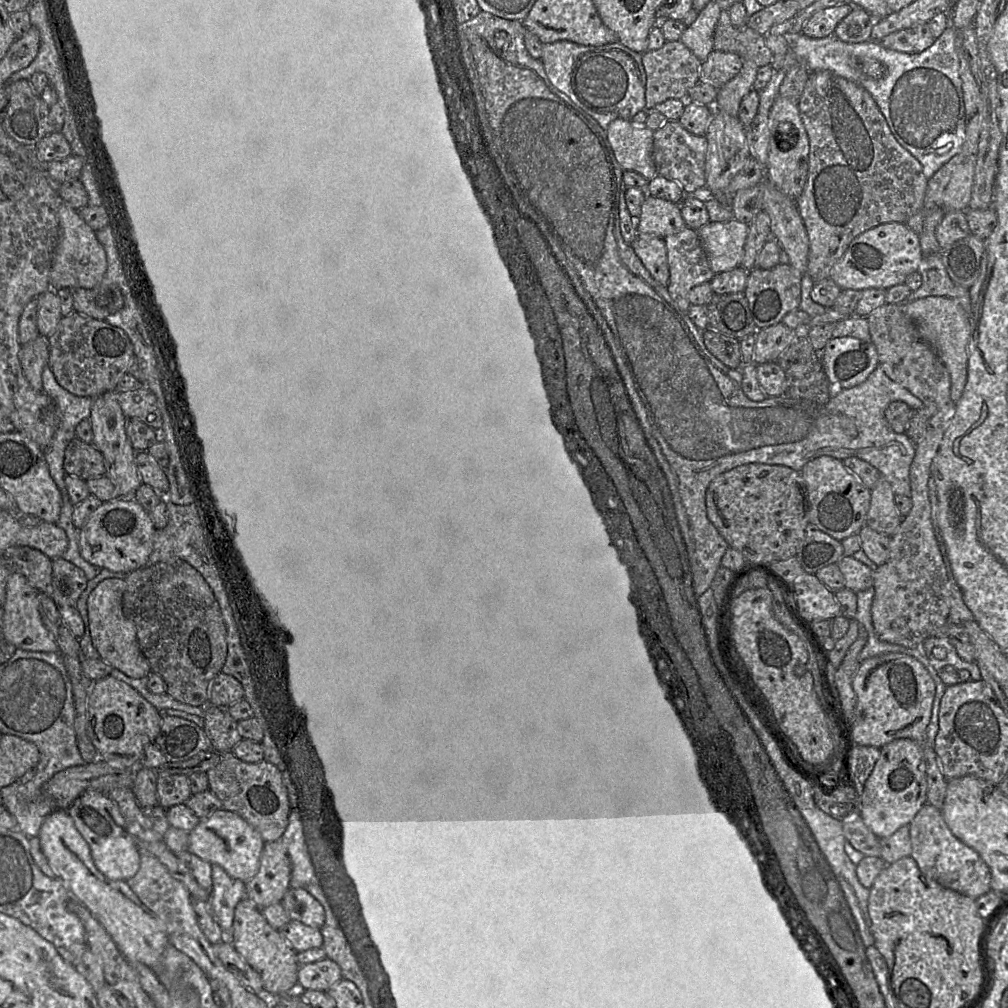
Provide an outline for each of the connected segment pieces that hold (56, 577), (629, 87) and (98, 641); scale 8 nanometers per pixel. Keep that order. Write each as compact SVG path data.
M62 558L52 560L51 597L58 606L75 607L87 587L83 570Z
M562 40L542 44L541 61L551 84L607 130L609 124L616 119L632 120L641 110L646 110L647 115L649 113L648 109L644 109L646 74L642 64L642 54L619 42L584 46Z
M109 578L101 581L87 600L88 622L92 644L100 659L128 677L140 679L151 674L147 659L140 650L135 624L127 619L122 610L125 579Z

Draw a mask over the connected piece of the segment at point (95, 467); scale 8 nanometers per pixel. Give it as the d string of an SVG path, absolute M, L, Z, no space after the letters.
M74 438L64 452L63 467L67 475L84 481L104 476L105 461L101 453L92 445Z

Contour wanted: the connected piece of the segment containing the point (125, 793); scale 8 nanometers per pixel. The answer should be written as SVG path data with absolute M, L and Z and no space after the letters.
M115 788L105 795L117 804L125 820L127 832L137 841L163 840L163 837L152 829L145 810L138 804L131 788Z

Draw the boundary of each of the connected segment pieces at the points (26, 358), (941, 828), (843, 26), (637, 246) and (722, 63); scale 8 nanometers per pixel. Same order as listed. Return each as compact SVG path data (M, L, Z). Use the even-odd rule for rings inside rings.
M38 335L34 340L23 345L19 352L19 360L23 373L35 390L42 390L42 374L48 365L49 338Z
M925 803L909 824L911 857L920 871L945 888L977 899L991 890L991 872L972 848L957 839L948 828L940 810Z
M853 7L835 28L834 34L846 43L863 43L871 40L875 19L863 8Z
M638 235L631 246L651 276L666 286L670 272L664 239L656 235Z
M712 51L701 63L699 82L720 89L741 70L743 60L734 53Z

